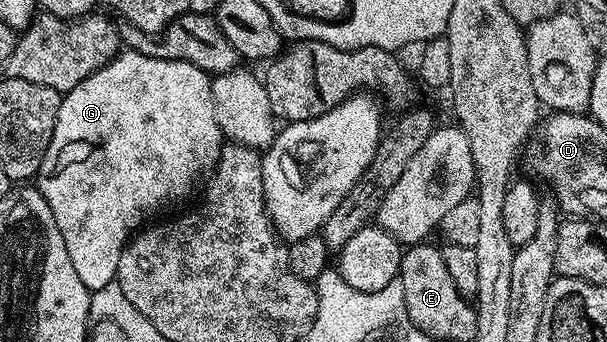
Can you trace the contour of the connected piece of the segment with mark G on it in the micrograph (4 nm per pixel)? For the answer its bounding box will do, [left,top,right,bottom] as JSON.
[35,49,223,293]

